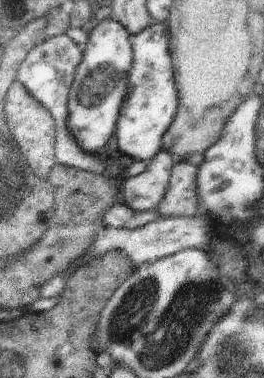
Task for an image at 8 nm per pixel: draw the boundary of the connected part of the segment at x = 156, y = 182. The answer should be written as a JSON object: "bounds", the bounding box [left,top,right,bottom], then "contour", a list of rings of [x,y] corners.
{"bounds":[120,150,176,214],"contour":[[[167,150],[157,152],[145,171],[126,180],[120,195],[124,203],[138,214],[155,210],[167,191],[175,162],[176,158]]]}

